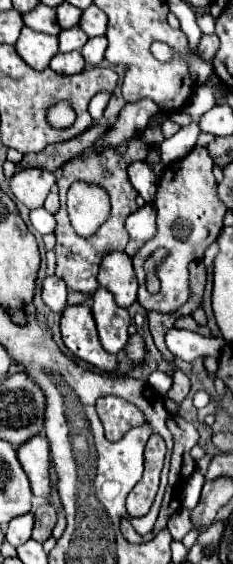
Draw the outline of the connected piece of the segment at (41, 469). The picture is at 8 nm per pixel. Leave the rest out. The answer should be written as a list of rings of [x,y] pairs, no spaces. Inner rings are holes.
[[[33,437],[31,441],[27,441],[27,445],[17,449],[17,457],[31,481],[33,495],[47,501],[49,493],[51,493],[51,485],[49,485],[51,463],[49,463],[47,443],[41,437]]]

